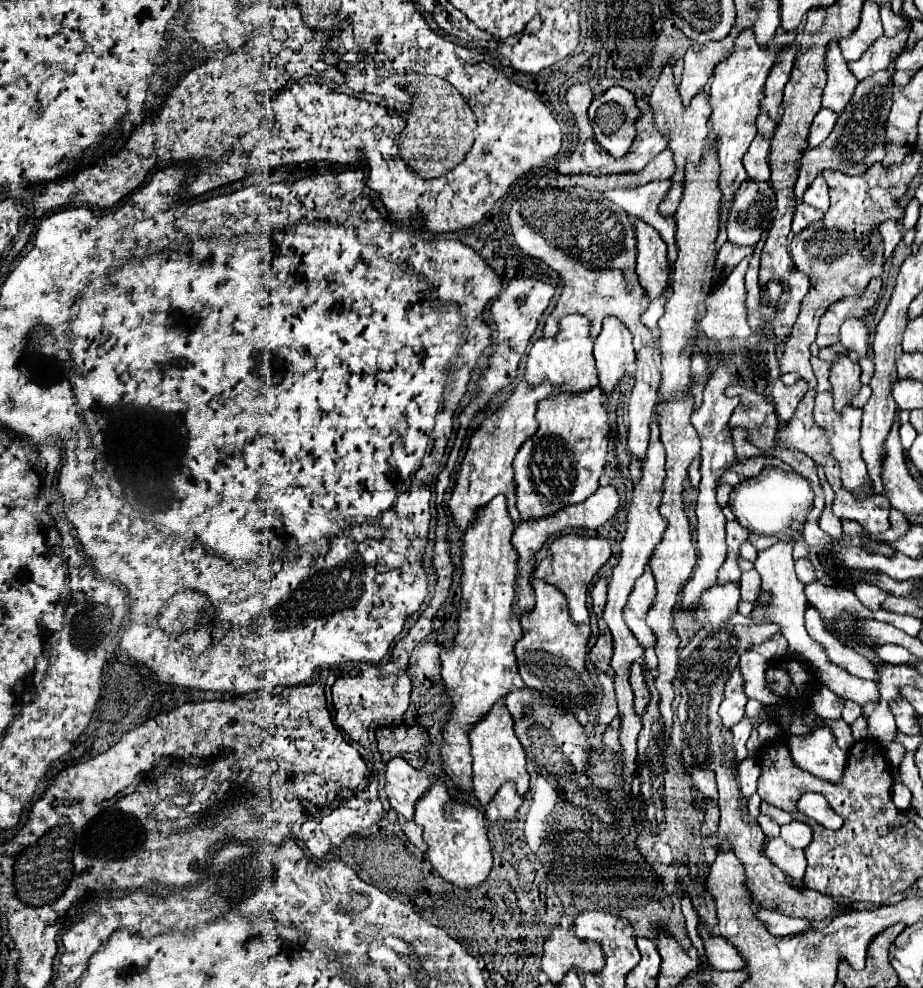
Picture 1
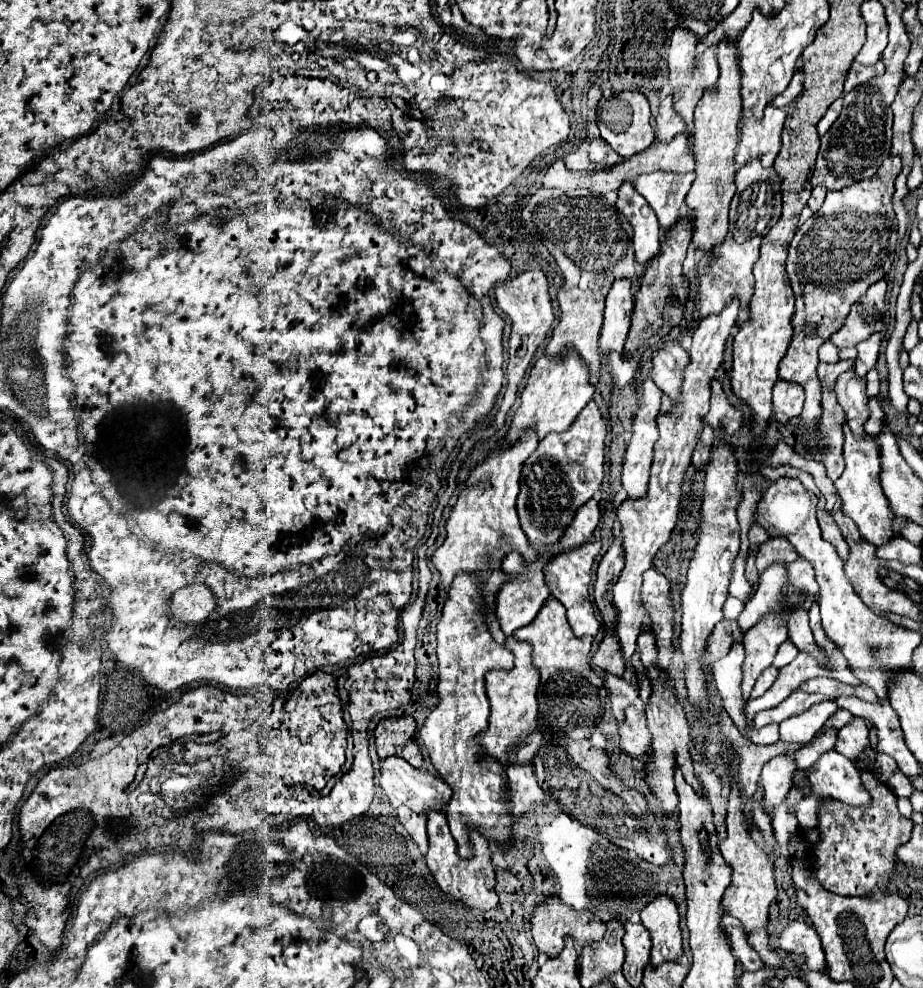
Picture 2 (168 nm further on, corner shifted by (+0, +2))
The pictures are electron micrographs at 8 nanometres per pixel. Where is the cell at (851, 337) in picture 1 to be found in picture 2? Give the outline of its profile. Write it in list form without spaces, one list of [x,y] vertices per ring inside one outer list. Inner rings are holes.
[[[874,333],[872,337],[868,337],[866,341],[860,341],[860,345],[856,345],[858,359],[854,363],[854,369],[856,369],[856,375],[858,377],[864,377],[868,373],[868,369],[876,365],[880,341],[882,341],[882,335],[880,333]]]

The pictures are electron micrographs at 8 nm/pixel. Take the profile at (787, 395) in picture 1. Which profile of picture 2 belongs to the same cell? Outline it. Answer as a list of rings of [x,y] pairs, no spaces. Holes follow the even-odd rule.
[[[776,381],[774,385],[774,413],[776,419],[780,423],[788,423],[788,419],[798,417],[802,413],[802,405],[804,405],[804,389],[796,383],[788,383],[788,381]]]

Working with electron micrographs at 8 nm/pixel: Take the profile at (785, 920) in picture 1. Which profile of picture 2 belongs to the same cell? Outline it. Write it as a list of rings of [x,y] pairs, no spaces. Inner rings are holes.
[[[790,921],[778,931],[780,949],[786,953],[806,955],[806,965],[812,971],[820,971],[824,967],[824,951],[820,945],[820,937],[816,929],[802,921]]]

